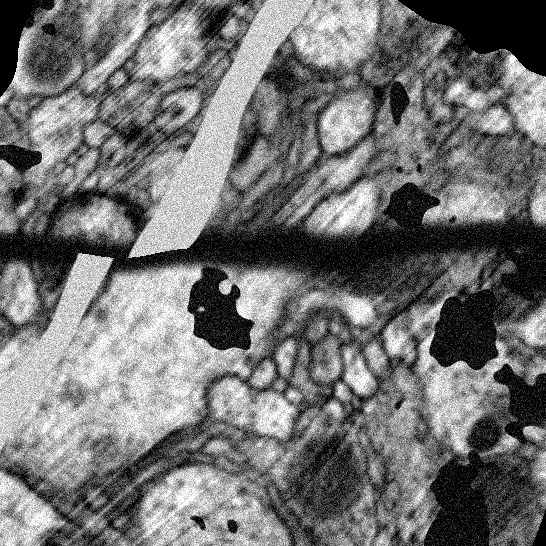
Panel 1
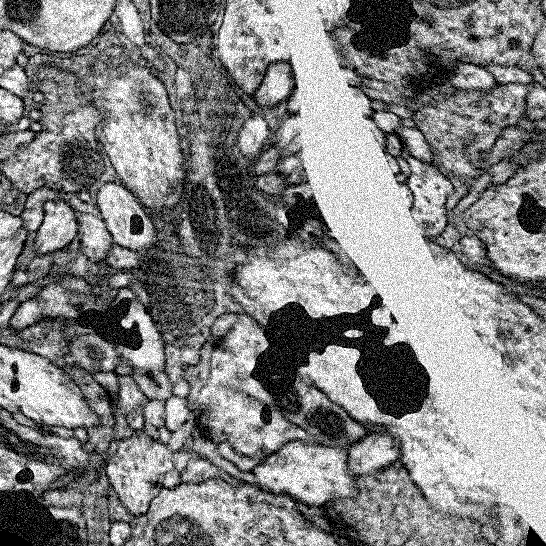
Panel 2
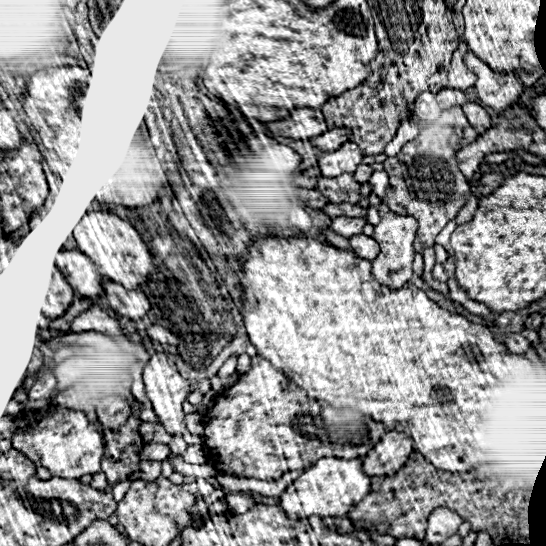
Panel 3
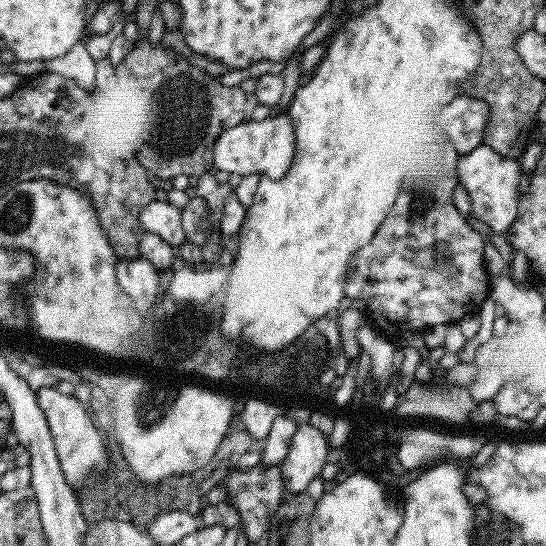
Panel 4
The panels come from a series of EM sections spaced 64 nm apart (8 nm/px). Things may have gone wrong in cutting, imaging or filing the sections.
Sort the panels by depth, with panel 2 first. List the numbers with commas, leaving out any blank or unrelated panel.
2, 3, 1, 4

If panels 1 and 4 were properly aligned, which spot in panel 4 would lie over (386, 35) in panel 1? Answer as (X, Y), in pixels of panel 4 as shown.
(300, 544)

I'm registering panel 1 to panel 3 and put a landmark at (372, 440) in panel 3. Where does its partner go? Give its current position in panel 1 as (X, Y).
(42, 282)

